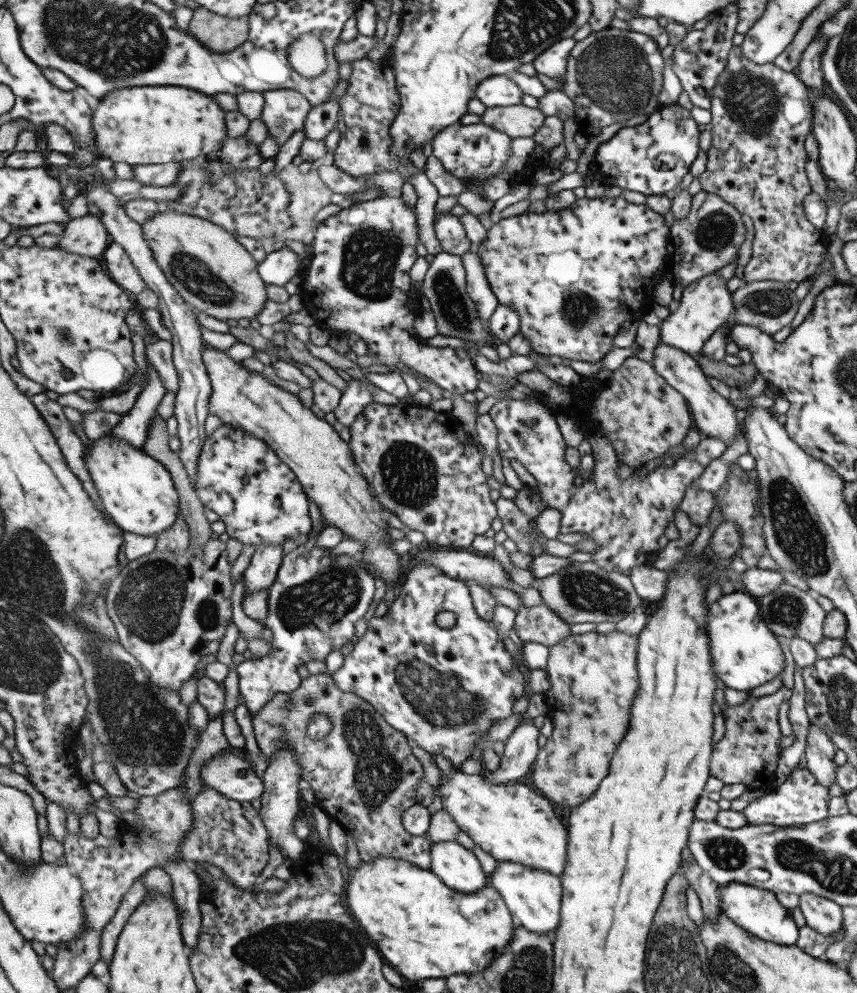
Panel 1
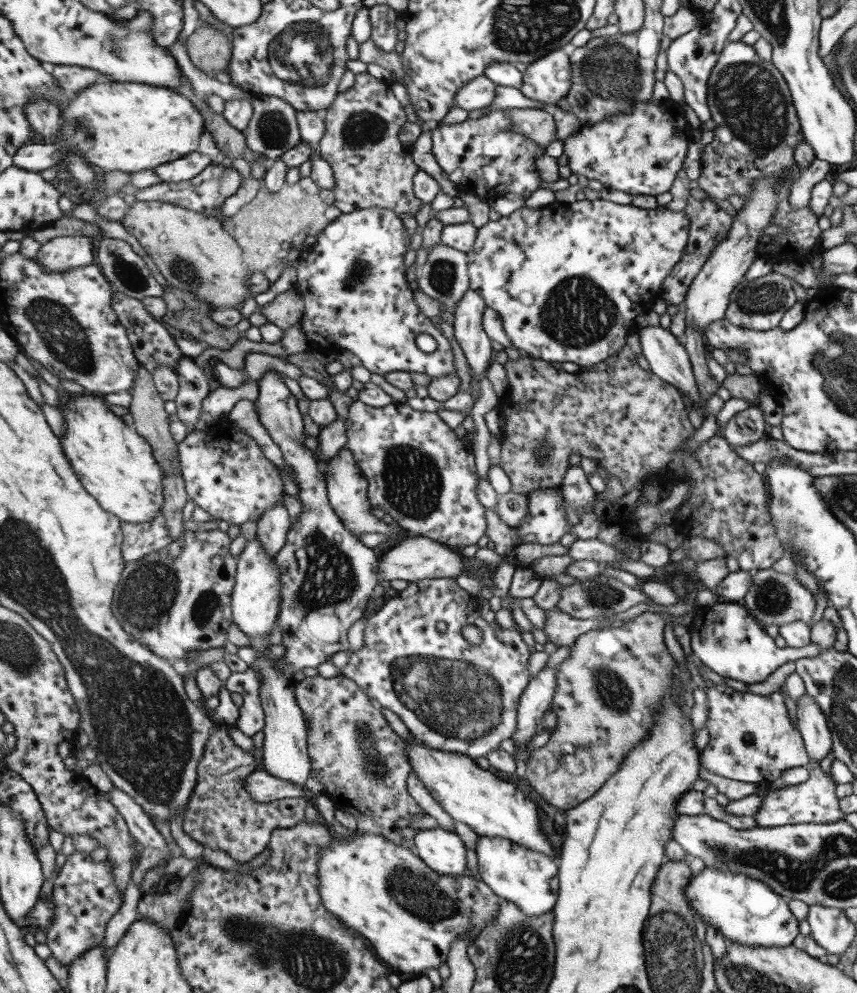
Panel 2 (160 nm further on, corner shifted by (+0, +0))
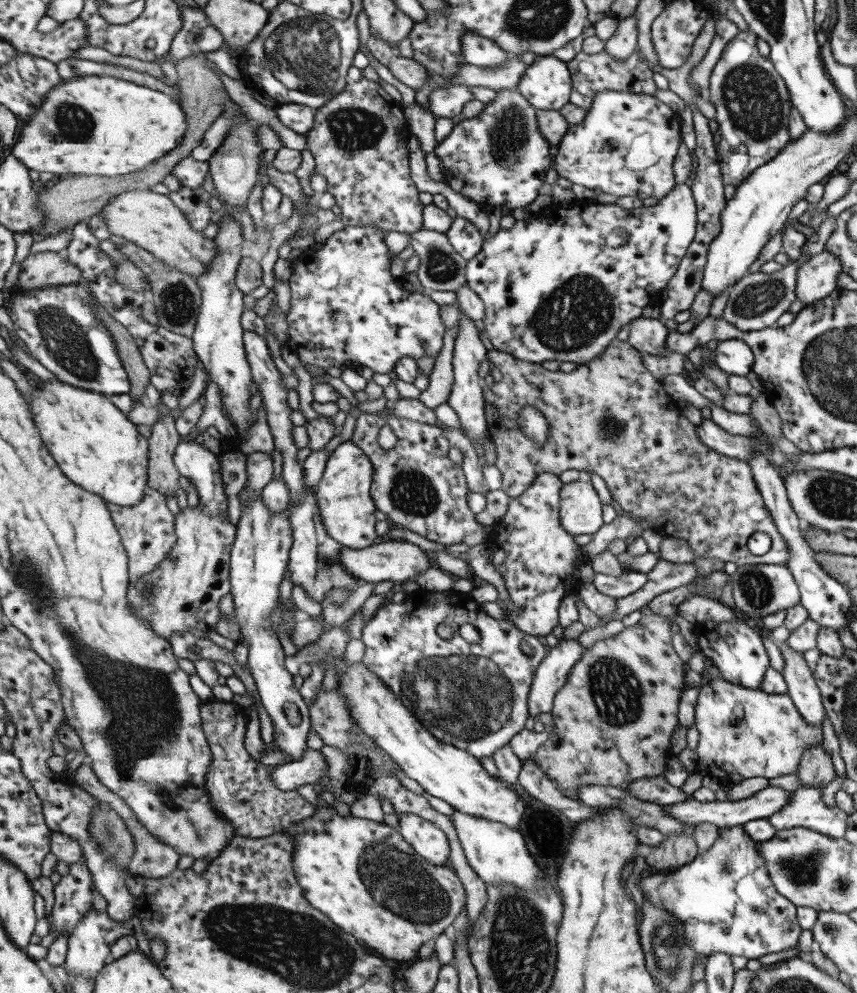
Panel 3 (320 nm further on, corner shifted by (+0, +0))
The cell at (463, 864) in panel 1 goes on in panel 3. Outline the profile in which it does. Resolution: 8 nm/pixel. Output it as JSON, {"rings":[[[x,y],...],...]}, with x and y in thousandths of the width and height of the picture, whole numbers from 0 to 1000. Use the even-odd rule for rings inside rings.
{"rings":[[[488,820],[463,822],[467,839],[492,863],[510,872],[526,872],[527,852],[523,840],[513,832]]]}

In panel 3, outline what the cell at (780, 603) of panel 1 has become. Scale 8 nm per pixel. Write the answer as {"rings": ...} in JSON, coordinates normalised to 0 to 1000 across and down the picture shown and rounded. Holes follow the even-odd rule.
{"rings":[[[870,568],[859,570],[853,579],[853,602],[858,613],[866,620],[890,623],[909,614],[917,616],[921,612],[932,608],[933,598],[931,590],[916,569],[905,568]]]}

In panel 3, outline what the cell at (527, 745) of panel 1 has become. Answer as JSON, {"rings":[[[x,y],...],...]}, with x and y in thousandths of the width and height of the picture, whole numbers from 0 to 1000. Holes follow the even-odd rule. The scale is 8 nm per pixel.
{"rings":[[[673,642],[652,644],[636,660],[627,671],[618,698],[618,719],[622,723],[627,719],[642,717],[646,699],[658,691],[666,672],[678,663],[679,656]]]}

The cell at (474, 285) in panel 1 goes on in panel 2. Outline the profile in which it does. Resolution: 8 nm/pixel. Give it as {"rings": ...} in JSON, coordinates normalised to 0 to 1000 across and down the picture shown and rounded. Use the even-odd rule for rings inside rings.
{"rings":[[[548,290],[532,306],[529,336],[538,348],[548,370],[548,377],[566,379],[571,367],[576,364],[574,340],[565,331],[565,314],[571,309],[566,301]]]}

